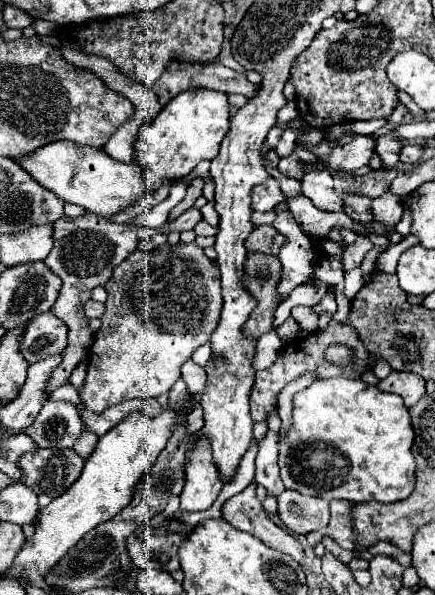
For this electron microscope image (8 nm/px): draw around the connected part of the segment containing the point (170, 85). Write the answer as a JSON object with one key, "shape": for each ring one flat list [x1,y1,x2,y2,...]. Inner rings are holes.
{"shape":[[198,63,198,65,170,65,170,69,152,85,154,93,162,97,162,105,166,105,172,97,186,89,208,87,218,89,222,93,240,93,248,99,256,97,260,85,250,83,246,75,224,67,222,63]]}

